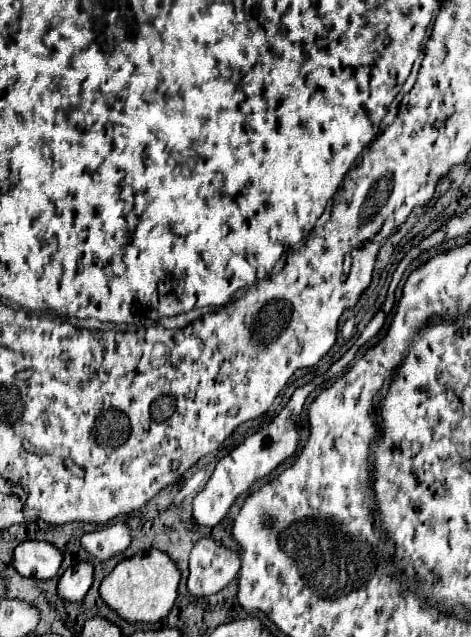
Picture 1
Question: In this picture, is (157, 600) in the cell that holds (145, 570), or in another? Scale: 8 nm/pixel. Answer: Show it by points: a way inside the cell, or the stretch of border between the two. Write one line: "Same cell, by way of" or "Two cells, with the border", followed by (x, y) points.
Same cell, by way of (151, 584)

